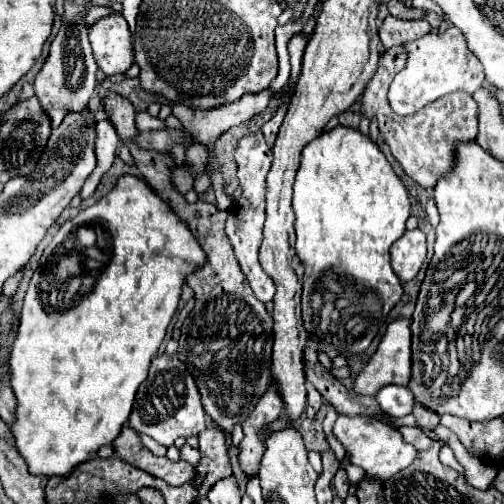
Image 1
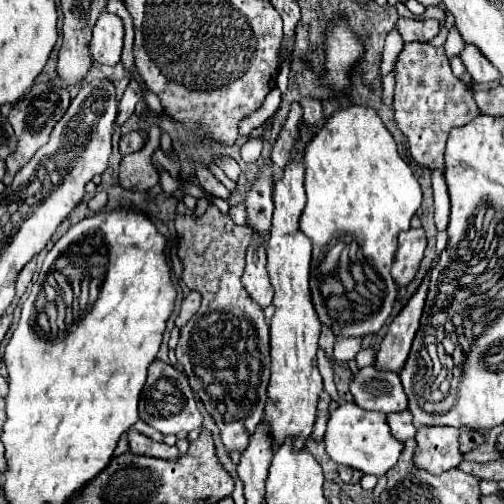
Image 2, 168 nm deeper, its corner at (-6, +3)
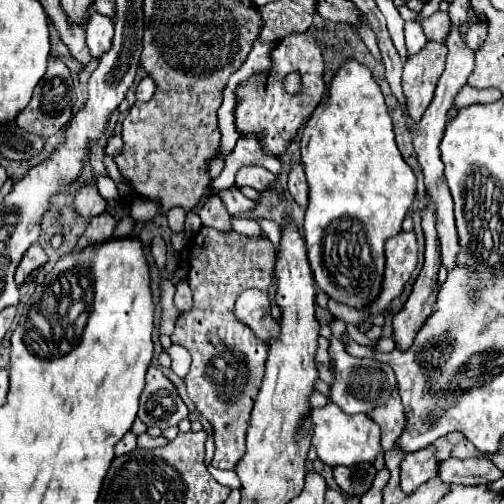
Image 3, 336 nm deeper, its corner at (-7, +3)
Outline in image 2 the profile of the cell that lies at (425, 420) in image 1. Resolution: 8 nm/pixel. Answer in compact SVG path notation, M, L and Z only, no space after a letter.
M420 428L416 434L416 454L412 458L416 468L422 468L434 476L456 468L462 462L458 450L458 428Z

